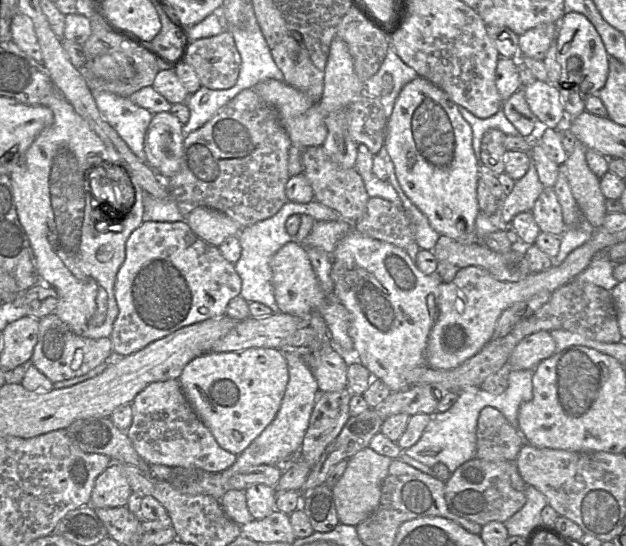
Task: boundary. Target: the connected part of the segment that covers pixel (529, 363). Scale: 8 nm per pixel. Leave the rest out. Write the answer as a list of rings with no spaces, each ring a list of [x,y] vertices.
[[[539,331],[522,339],[513,349],[508,370],[534,369],[541,361],[555,354],[555,341],[550,332]]]

